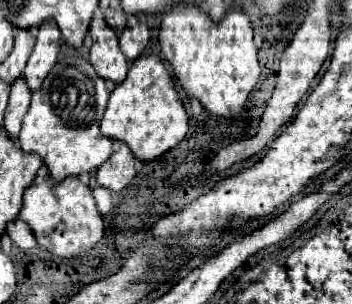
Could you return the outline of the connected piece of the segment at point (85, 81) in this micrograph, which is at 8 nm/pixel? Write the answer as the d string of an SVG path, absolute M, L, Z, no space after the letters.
M76 59L76 63L58 61L42 87L32 93L32 103L18 137L20 149L24 153L40 155L56 183L66 177L78 177L84 171L96 171L114 153L114 141L100 133L106 103L106 83L104 79L98 79L94 67L90 67L86 59Z

